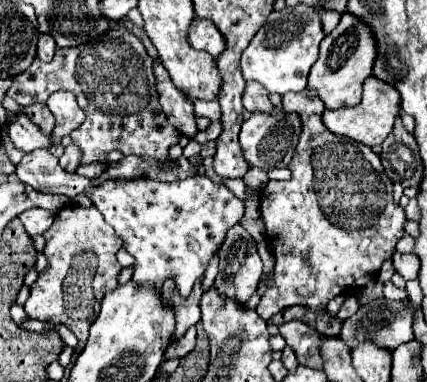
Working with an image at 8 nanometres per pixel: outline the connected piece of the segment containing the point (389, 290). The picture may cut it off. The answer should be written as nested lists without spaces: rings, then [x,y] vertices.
[[[386,282],[386,286],[384,286],[384,298],[398,300],[398,302],[406,302],[408,300],[408,294],[404,290],[396,288],[392,282]]]

